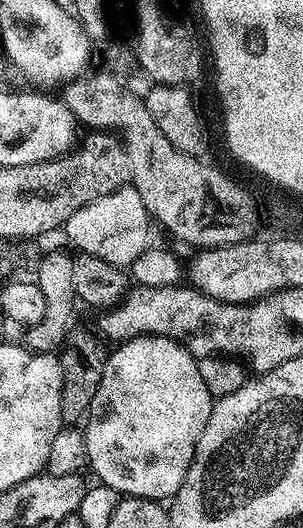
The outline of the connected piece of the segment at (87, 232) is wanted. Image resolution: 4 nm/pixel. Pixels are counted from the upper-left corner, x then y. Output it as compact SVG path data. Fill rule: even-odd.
M126 184L115 192L107 192L107 196L99 196L99 200L91 200L91 204L83 204L83 208L65 222L65 238L69 246L74 246L74 251L129 268L132 261L151 246L149 226L151 219L143 204L143 196L139 196L134 186Z

